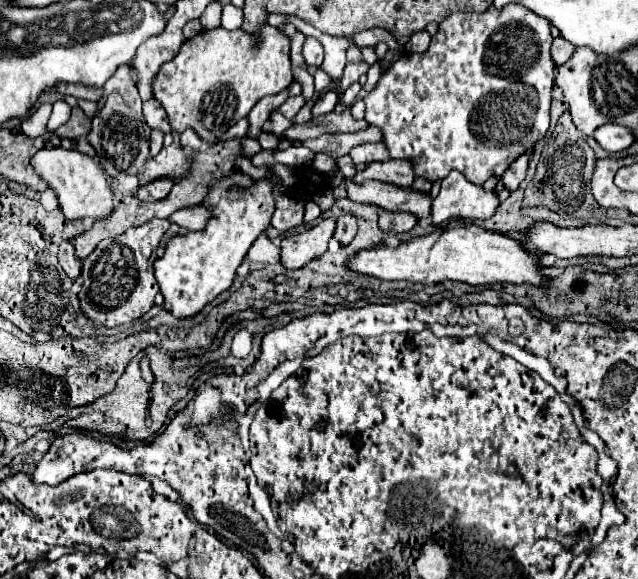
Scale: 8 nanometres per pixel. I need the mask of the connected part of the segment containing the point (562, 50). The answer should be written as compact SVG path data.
M562 36L552 42L552 56L554 56L554 62L556 62L558 66L564 64L564 62L574 54L574 50L576 50L576 46L570 44L568 40L564 40Z

